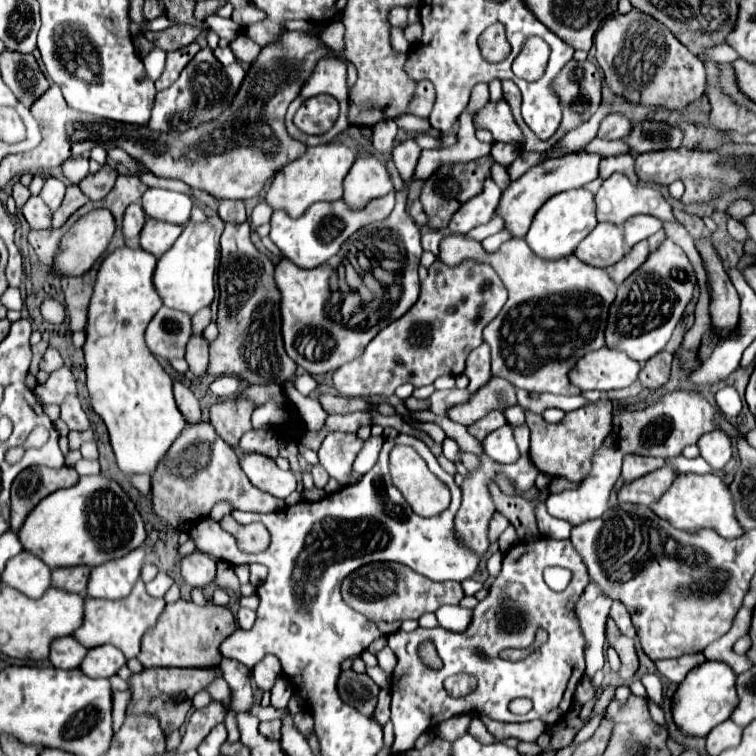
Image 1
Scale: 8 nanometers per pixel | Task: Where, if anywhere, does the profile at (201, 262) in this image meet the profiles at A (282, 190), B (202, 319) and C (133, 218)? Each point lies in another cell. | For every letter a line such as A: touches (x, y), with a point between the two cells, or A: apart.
A: apart
B: touches (200, 309)
C: apart

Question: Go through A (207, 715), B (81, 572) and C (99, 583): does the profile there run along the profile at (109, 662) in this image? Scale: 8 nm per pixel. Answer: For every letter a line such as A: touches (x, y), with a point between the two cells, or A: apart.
A: apart
B: apart
C: apart

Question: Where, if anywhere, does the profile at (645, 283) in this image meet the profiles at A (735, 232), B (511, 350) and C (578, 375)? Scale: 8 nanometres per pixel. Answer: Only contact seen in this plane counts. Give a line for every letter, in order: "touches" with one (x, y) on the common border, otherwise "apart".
A: apart
B: touches (607, 316)
C: touches (624, 354)

